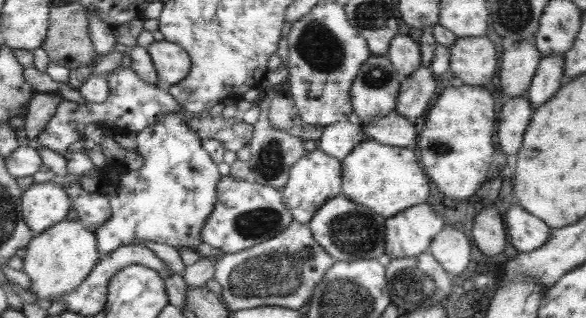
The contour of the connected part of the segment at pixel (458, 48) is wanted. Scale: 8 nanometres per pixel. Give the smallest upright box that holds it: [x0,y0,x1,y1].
[449,37,497,87]

